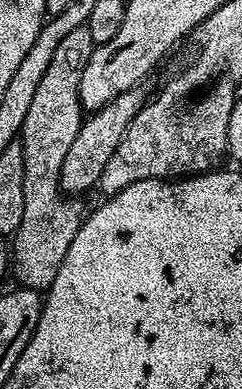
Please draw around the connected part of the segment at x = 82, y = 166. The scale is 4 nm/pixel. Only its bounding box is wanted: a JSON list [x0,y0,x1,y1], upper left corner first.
[60,87,147,196]

